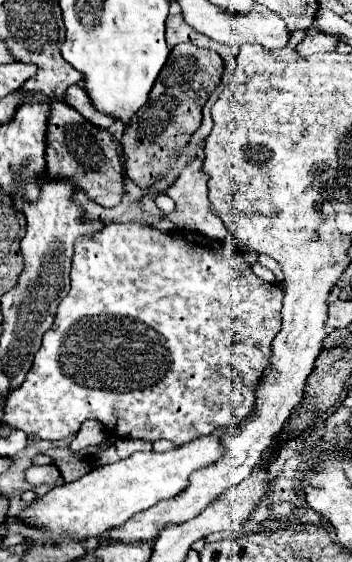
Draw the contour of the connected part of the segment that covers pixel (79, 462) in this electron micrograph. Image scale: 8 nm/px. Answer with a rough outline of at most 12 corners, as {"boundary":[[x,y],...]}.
{"boundary":[[52,448],[54,458],[64,482],[78,480],[94,464],[92,458]]}

